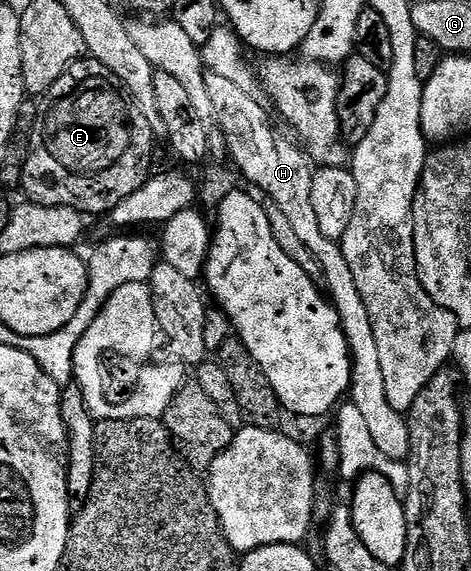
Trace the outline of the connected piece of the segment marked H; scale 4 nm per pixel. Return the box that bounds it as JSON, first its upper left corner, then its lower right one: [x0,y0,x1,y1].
[207,73,411,460]

